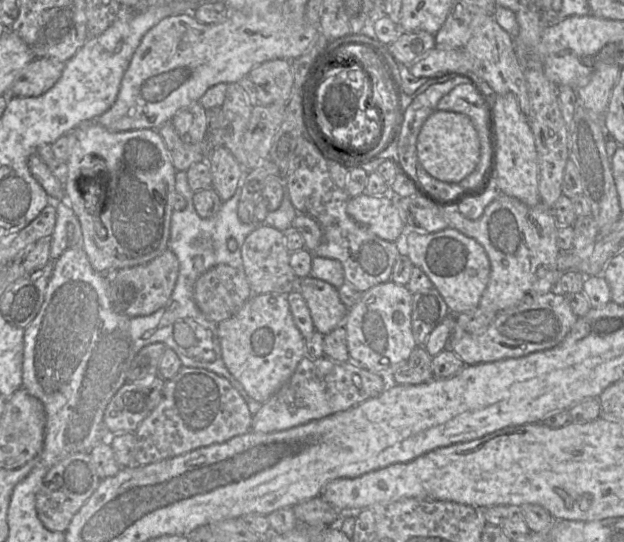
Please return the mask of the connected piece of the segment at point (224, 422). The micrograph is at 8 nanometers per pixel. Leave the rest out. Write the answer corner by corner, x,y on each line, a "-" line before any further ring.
183,366
174,377
165,380
159,404
134,432
136,462
144,466
226,442
250,431
252,420
247,403
228,380
205,369

